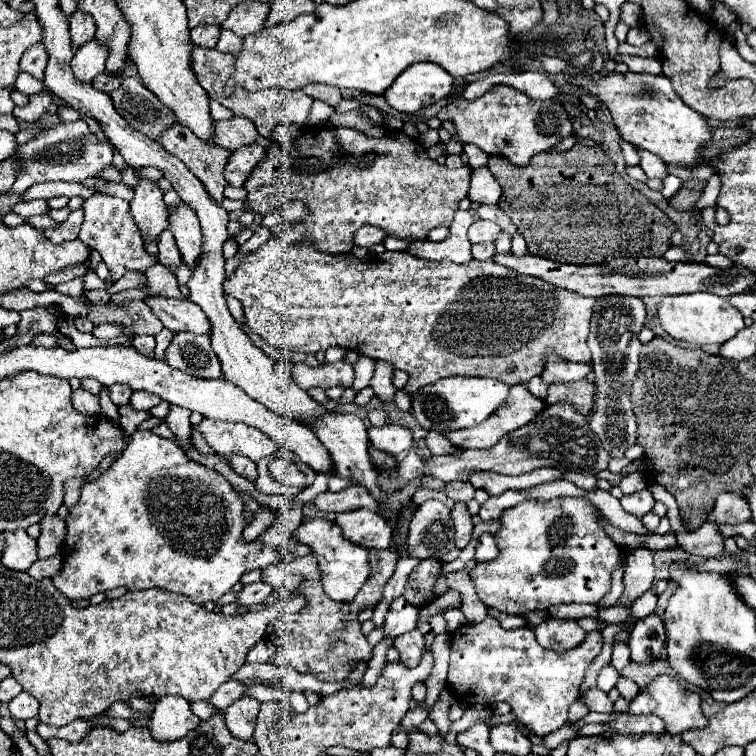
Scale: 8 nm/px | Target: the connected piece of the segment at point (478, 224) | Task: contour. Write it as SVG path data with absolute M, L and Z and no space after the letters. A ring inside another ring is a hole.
M475 220L475 222L469 226L469 242L471 242L471 244L495 242L499 230L501 230L501 228L497 228L497 224L493 224L491 220Z

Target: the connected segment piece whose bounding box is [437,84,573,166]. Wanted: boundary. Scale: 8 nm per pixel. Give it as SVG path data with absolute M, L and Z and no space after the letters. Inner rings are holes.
M505 84L493 86L489 92L475 100L465 100L461 96L455 98L441 108L437 118L441 122L453 122L461 144L475 144L489 156L503 156L517 166L527 164L537 152L545 152L573 134L569 114L559 102L531 100L523 92Z

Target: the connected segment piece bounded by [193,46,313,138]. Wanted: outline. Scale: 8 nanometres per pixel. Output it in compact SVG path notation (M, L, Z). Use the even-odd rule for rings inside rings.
M193 46L193 72L197 74L199 84L207 90L209 98L217 100L219 104L223 104L225 108L233 110L235 116L245 116L249 120L253 120L257 124L257 130L261 136L267 138L269 128L275 128L277 124L301 124L305 126L309 120L309 112L311 112L311 104L313 98L307 96L303 90L297 92L289 92L283 88L277 90L259 90L259 92L245 92L241 86L237 86L231 80L231 72L233 72L233 56L219 52L215 48L205 50L205 48L197 48Z

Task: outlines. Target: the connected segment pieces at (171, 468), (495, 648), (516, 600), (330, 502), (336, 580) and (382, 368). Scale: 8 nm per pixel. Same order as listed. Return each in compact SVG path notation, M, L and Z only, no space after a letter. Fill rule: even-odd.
M135 430L129 436L129 444L127 448L121 452L121 456L91 484L85 484L81 488L81 500L77 506L73 506L69 510L69 518L67 518L67 540L65 540L65 550L63 550L63 570L53 578L53 584L57 586L57 590L61 590L69 600L73 598L91 598L97 592L105 592L111 588L119 588L125 586L131 592L133 590L149 590L149 588L163 588L163 590L171 590L171 592L179 592L189 596L195 604L203 604L207 600L219 600L225 592L229 592L243 574L255 570L255 568L267 568L279 560L289 560L291 554L283 548L273 548L273 546L265 546L259 538L253 542L245 542L243 540L243 530L247 526L245 520L245 502L239 496L239 492L229 484L229 480L225 480L219 472L215 472L213 468L207 468L199 462L193 462L185 456L185 452L179 448L179 444L175 440L165 440L157 434L153 434L151 430Z
M487 616L479 624L465 624L459 630L451 634L451 660L449 660L449 676L447 682L453 686L459 698L469 700L465 704L481 704L481 706L493 706L497 702L507 702L511 706L511 712L515 718L525 724L529 730L537 732L537 736L547 736L555 730L559 730L563 724L567 724L567 710L571 702L579 698L579 686L585 678L587 668L593 664L595 656L603 648L603 632L593 630L587 632L585 640L577 644L571 650L549 650L541 648L541 644L535 640L531 628L515 628L505 630L497 618Z
M561 496L561 498L551 498L551 500L527 500L527 502L521 502L513 508L507 508L501 512L501 528L495 532L495 540L497 540L497 546L499 546L499 556L491 562L483 562L483 564L477 564L469 574L477 586L477 594L479 598L483 600L485 606L489 608L495 608L499 612L505 612L505 614L521 614L521 612L529 612L529 610L547 610L549 606L553 604L569 604L569 602L577 602L577 604L597 604L609 590L611 590L611 574L615 568L621 568L623 566L623 548L617 546L613 542L613 538L605 532L603 524L601 524L601 512L597 510L597 506L587 498L587 496Z
M349 486L337 494L323 492L315 498L315 506L321 512L351 512L357 508L367 508L371 512L379 510L379 502L363 486Z
M311 518L311 520L303 522L297 530L291 532L291 536L297 542L303 542L313 548L315 558L321 564L321 572L325 572L325 580L323 580L325 594L337 602L345 602L345 604L351 602L371 574L371 564L369 564L371 550L345 540L341 534L341 528L337 528L335 522L325 520L325 518Z
M383 360L377 362L377 370L373 374L371 386L375 390L375 396L379 396L381 400L393 400L395 396L397 388L393 386L393 372L395 372L393 364L387 364Z

